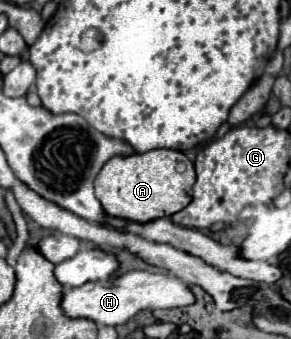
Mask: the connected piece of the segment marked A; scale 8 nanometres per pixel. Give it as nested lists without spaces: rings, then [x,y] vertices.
[[[153,149],[131,157],[113,157],[95,179],[95,195],[103,209],[113,217],[147,223],[163,215],[173,215],[191,201],[189,191],[195,183],[193,163],[179,151]]]

